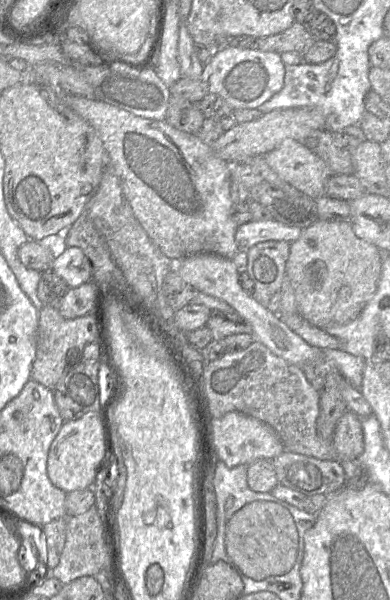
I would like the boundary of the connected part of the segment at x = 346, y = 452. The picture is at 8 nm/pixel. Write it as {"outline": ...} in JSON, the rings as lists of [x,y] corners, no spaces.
{"outline":[[[346,410],[340,417],[333,433],[333,446],[339,461],[354,460],[363,453],[363,429],[357,414]]]}

